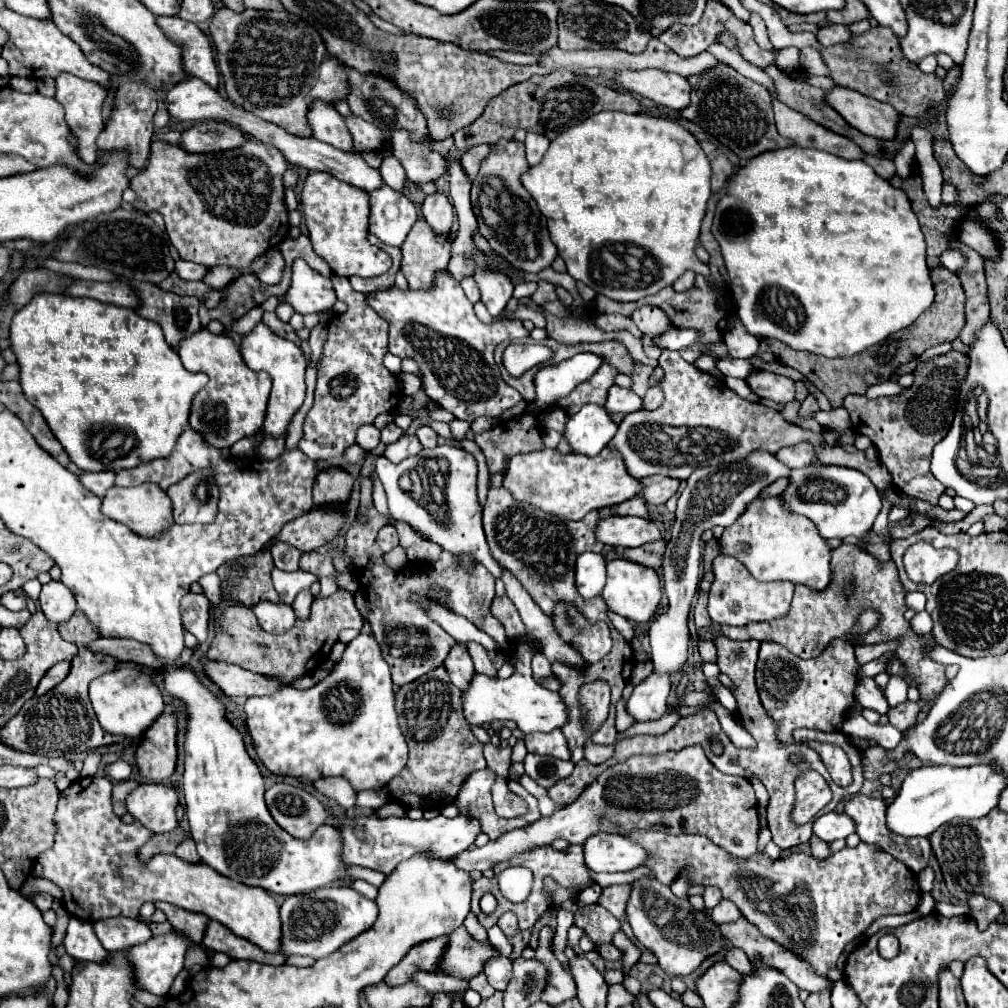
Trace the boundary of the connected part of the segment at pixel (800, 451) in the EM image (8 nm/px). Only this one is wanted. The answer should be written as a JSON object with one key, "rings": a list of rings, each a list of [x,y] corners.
{"rings":[[[800,442],[800,444],[794,444],[794,446],[788,446],[788,448],[782,448],[776,458],[786,464],[788,468],[806,468],[806,466],[812,466],[818,462],[818,456],[812,448],[810,442]]]}

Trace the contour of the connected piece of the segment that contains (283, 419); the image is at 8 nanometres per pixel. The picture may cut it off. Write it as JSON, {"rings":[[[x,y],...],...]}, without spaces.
{"rings":[[[262,322],[248,334],[244,336],[242,344],[240,344],[240,352],[244,356],[244,362],[248,364],[248,368],[252,370],[264,370],[270,374],[272,378],[272,394],[270,394],[270,402],[268,402],[268,410],[266,410],[266,418],[262,424],[262,432],[254,434],[254,436],[246,436],[242,440],[238,440],[238,444],[234,444],[230,448],[230,453],[236,458],[250,457],[254,454],[254,446],[258,442],[258,436],[266,438],[286,438],[288,432],[288,424],[292,420],[292,416],[298,412],[298,408],[304,402],[304,394],[306,394],[306,384],[304,384],[304,374],[306,374],[306,354],[300,346],[296,346],[294,342],[276,336],[274,332],[270,332],[268,326],[264,326]]]}

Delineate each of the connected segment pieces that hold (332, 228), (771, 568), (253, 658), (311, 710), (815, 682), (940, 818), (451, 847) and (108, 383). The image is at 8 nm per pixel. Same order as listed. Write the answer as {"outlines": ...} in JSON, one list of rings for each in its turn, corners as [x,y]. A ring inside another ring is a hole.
{"outlines":[[[[308,172],[302,188],[302,214],[310,232],[312,246],[338,276],[372,278],[390,270],[390,256],[368,242],[368,192],[334,178],[328,172]]],[[[782,496],[754,498],[740,518],[724,528],[724,534],[718,538],[718,552],[740,560],[760,582],[790,580],[814,590],[824,590],[832,578],[830,548],[824,538],[808,518],[790,512]]],[[[344,588],[336,590],[328,598],[314,598],[310,618],[296,620],[294,628],[290,628],[286,634],[280,634],[280,636],[264,632],[258,626],[254,612],[244,606],[226,608],[216,614],[216,620],[222,624],[224,628],[222,634],[226,636],[214,638],[208,650],[208,660],[222,660],[228,664],[238,664],[240,668],[250,670],[250,672],[258,672],[264,676],[278,676],[286,684],[290,684],[294,678],[300,678],[312,668],[316,668],[316,664],[322,658],[322,650],[324,650],[324,660],[326,660],[330,654],[330,648],[338,640],[340,630],[344,628],[362,630],[364,626],[364,618],[354,604],[354,594]],[[262,646],[266,646],[266,650],[262,650]]],[[[358,634],[348,644],[342,660],[336,664],[336,670],[332,670],[332,674],[328,674],[328,678],[316,686],[308,690],[296,690],[288,686],[272,696],[248,698],[244,712],[258,758],[272,774],[306,778],[310,782],[322,776],[342,776],[352,784],[354,790],[370,790],[384,788],[404,770],[408,760],[408,744],[396,720],[390,668],[382,658],[380,646],[372,634]]],[[[832,640],[818,658],[810,660],[794,656],[780,644],[760,644],[756,664],[758,694],[772,720],[782,728],[780,740],[790,742],[790,734],[796,728],[816,728],[824,732],[832,732],[834,728],[840,730],[844,714],[854,702],[856,668],[854,646],[848,640]]],[[[978,764],[970,768],[922,766],[906,776],[900,794],[892,800],[892,804],[886,810],[886,826],[888,830],[904,838],[928,838],[938,826],[954,818],[982,818],[996,806],[1000,790],[1004,788],[1006,780],[994,764]]],[[[370,814],[358,818],[354,824],[344,824],[340,832],[344,838],[344,862],[390,874],[402,860],[408,860],[420,852],[440,854],[440,858],[454,858],[456,854],[468,850],[468,846],[474,844],[476,836],[482,832],[482,824],[478,818],[464,814],[458,814],[456,818],[446,818],[440,814],[430,820],[412,820],[408,816],[390,816],[386,820],[380,820]]],[[[40,294],[40,296],[36,296],[36,300],[32,300],[30,304],[26,304],[24,308],[20,308],[14,314],[12,324],[10,324],[10,342],[12,342],[12,350],[16,352],[18,364],[20,364],[20,384],[22,384],[26,398],[42,412],[50,430],[54,432],[54,436],[60,440],[60,444],[68,452],[70,460],[86,472],[102,472],[102,470],[118,472],[118,470],[134,468],[134,466],[150,462],[154,458],[164,458],[164,456],[172,454],[178,436],[188,426],[188,416],[190,416],[190,406],[192,406],[194,394],[198,390],[202,390],[208,382],[208,376],[204,376],[202,372],[188,372],[182,366],[180,356],[174,352],[172,346],[168,346],[168,342],[164,340],[164,334],[162,334],[160,326],[156,326],[156,322],[142,318],[136,310],[118,308],[116,304],[104,304],[104,302],[92,300],[92,298],[72,298],[66,294]],[[102,430],[122,432],[124,442],[100,442]]]]}

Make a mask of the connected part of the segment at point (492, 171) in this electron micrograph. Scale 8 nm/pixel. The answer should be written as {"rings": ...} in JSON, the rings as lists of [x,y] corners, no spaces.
{"rings":[[[500,140],[492,144],[492,154],[482,162],[480,174],[472,182],[472,208],[478,220],[478,228],[490,246],[502,254],[514,268],[538,274],[554,262],[558,250],[550,240],[548,220],[538,210],[534,198],[522,186],[520,176],[528,172],[524,156],[524,144],[516,140]]]}

